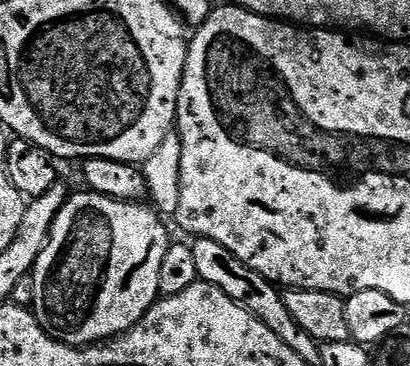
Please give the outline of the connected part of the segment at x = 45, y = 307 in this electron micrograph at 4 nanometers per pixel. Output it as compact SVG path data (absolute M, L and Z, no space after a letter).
M82 189L81 192L70 194L65 200L59 217L55 217L53 228L49 234L49 244L39 253L39 261L31 274L35 281L34 301L32 312L39 321L39 325L53 339L66 343L72 347L91 347L98 343L104 343L110 339L116 339L118 335L124 335L126 331L140 321L141 318L153 308L159 298L159 268L163 266L163 253L167 253L171 242L169 231L165 228L166 220L152 206L141 201L130 201L127 199L112 199L106 195L100 195L98 191Z

